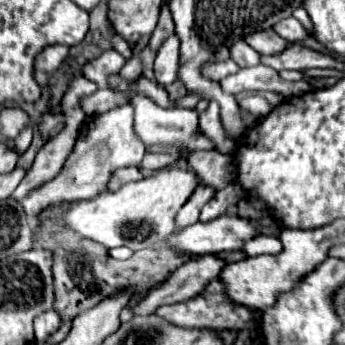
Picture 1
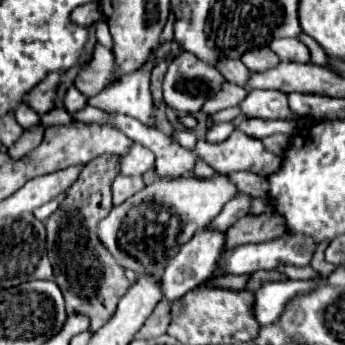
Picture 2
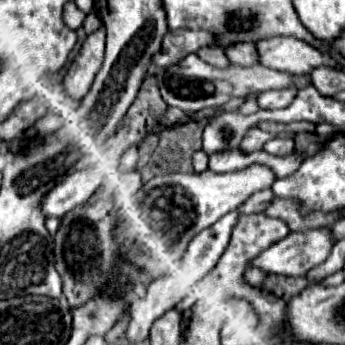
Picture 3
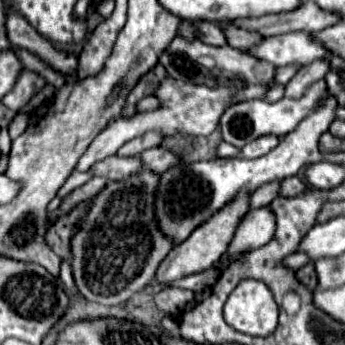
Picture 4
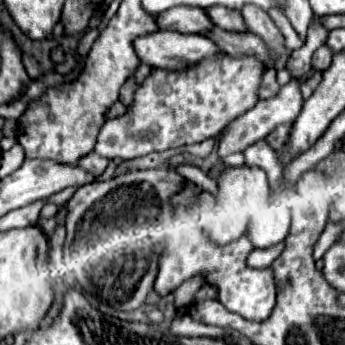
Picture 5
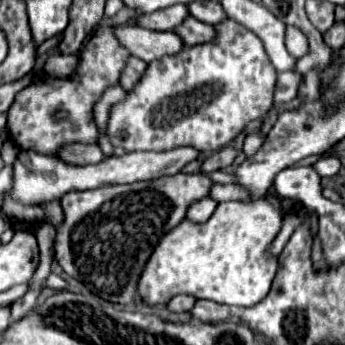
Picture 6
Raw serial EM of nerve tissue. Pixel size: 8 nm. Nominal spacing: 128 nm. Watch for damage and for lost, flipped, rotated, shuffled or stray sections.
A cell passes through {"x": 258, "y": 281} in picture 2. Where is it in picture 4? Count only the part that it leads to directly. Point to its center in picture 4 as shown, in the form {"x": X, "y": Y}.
{"x": 308, "y": 274}

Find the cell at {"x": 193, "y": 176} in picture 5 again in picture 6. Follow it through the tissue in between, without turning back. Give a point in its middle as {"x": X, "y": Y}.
{"x": 223, "y": 193}

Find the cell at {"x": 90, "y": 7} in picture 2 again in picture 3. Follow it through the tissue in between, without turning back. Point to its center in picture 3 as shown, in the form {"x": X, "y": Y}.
{"x": 74, "y": 16}

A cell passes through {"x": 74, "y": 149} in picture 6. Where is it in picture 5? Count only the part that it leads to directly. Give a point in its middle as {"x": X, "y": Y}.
{"x": 92, "y": 163}

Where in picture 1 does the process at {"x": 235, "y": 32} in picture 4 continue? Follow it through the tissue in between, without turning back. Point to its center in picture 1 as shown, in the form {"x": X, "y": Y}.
{"x": 266, "y": 44}

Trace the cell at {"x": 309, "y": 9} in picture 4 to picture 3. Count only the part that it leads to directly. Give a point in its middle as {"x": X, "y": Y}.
{"x": 178, "y": 44}

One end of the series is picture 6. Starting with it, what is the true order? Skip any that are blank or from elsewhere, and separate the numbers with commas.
6, 5, 4, 3, 2, 1

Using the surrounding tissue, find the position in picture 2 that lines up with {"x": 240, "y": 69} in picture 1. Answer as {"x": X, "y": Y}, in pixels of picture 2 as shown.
{"x": 246, "y": 96}

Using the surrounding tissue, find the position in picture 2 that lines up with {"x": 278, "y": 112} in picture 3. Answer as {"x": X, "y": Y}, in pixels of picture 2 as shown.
{"x": 279, "y": 108}

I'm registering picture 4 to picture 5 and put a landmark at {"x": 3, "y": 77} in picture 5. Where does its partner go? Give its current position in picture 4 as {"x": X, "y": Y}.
{"x": 11, "y": 75}

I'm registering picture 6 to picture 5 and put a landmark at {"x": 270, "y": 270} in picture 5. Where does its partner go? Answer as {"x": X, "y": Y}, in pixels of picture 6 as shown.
{"x": 265, "y": 269}

